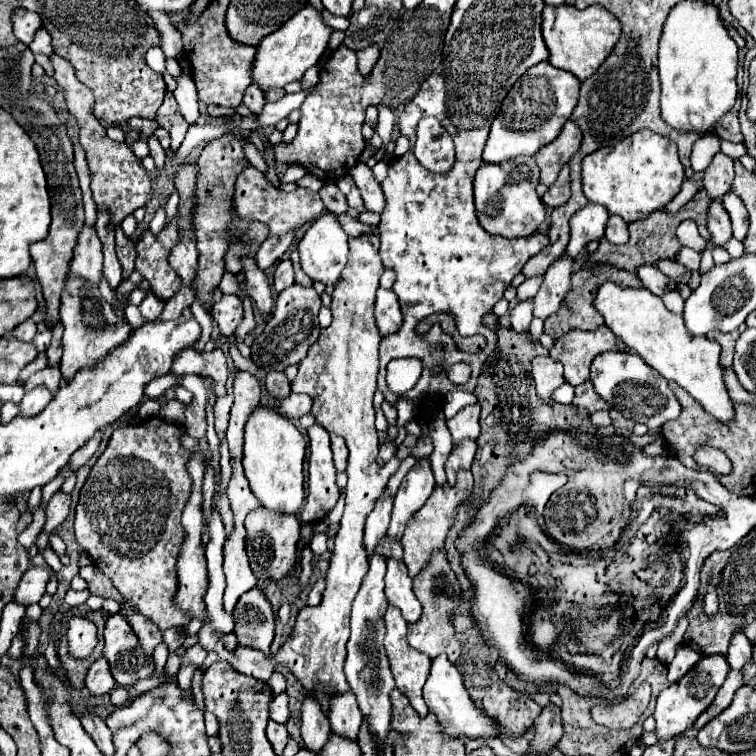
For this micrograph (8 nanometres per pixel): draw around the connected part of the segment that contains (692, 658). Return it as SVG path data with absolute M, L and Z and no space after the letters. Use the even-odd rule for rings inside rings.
M678 649L676 651L676 657L672 659L672 663L668 663L668 681L674 683L678 681L684 673L688 673L694 663L700 659L700 655L692 649Z

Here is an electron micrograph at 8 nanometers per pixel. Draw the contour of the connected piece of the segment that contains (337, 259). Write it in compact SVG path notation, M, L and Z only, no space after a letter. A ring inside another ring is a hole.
M324 213L322 217L318 217L310 229L304 233L304 237L298 241L298 253L300 253L300 265L302 271L312 279L312 281L320 281L324 285L332 285L338 283L342 269L348 261L348 235L342 231L340 223L336 221L336 217L332 213Z

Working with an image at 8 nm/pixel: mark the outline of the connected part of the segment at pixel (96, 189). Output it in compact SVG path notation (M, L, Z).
M56 53L50 55L50 61L54 67L56 83L66 91L68 111L78 119L78 125L80 125L80 145L86 153L86 161L90 167L90 175L92 175L90 187L92 187L96 207L98 207L98 211L100 209L108 211L110 227L116 229L138 207L146 207L146 203L152 197L152 179L148 177L146 169L142 167L138 157L132 153L128 143L116 143L106 135L106 127L92 113L92 103L94 103L92 91L76 79L74 67L70 67L70 63L66 63L66 59L62 59Z

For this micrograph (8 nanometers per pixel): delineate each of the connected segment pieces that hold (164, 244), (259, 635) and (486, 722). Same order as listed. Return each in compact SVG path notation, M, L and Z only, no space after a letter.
M176 215L158 235L146 229L136 239L136 271L150 281L152 293L162 301L172 299L182 287L180 275L168 263L170 247L178 243L178 219L180 215Z
M258 587L250 589L238 599L234 619L238 643L270 655L270 643L274 639L274 613Z
M438 655L436 659L432 659L430 677L424 685L424 699L426 699L428 709L438 717L438 723L440 723L444 737L450 737L450 739L484 739L486 741L486 739L500 737L500 733L502 733L502 731L498 731L498 725L494 723L494 719L490 719L470 699L460 671L446 659L446 655Z

